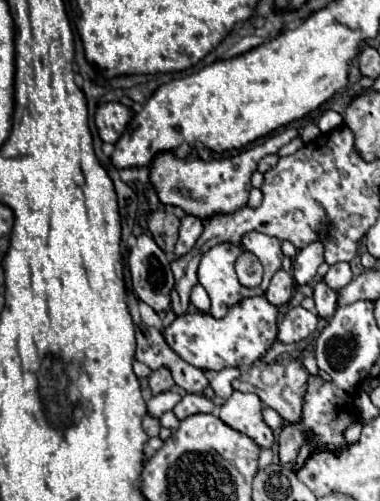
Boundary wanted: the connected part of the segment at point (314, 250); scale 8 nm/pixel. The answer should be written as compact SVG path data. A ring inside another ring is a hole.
M313 242L313 244L305 246L303 250L299 250L297 256L293 258L293 278L295 278L297 286L309 284L315 278L317 268L323 260L325 258L323 258L321 242Z

